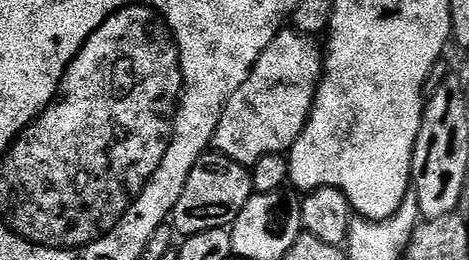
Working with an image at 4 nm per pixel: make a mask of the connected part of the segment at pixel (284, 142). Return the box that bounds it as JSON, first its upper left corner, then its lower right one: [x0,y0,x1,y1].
[212,27,324,167]

